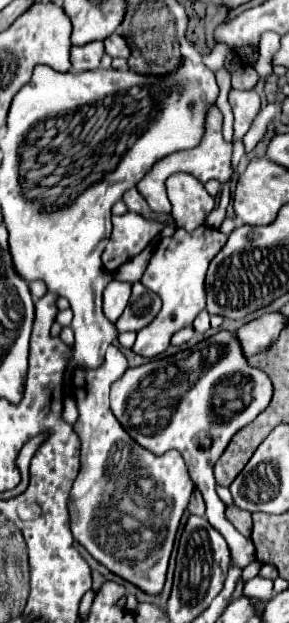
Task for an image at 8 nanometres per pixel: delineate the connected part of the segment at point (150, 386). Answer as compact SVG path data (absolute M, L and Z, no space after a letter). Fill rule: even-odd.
M221 331L211 335L209 339L201 341L193 353L199 357L217 357L217 363L203 371L195 383L173 383L173 377L161 383L161 375L167 371L167 359L127 369L125 375L111 385L111 411L123 429L151 453L161 455L169 449L181 451L189 467L189 475L205 499L207 521L225 537L233 563L245 567L255 559L255 547L251 539L243 537L227 521L225 503L215 493L213 465L229 445L231 437L249 425L261 411L265 411L265 407L271 403L273 387L265 371L259 371L247 363L247 357L239 347L239 339L235 339L235 331Z

